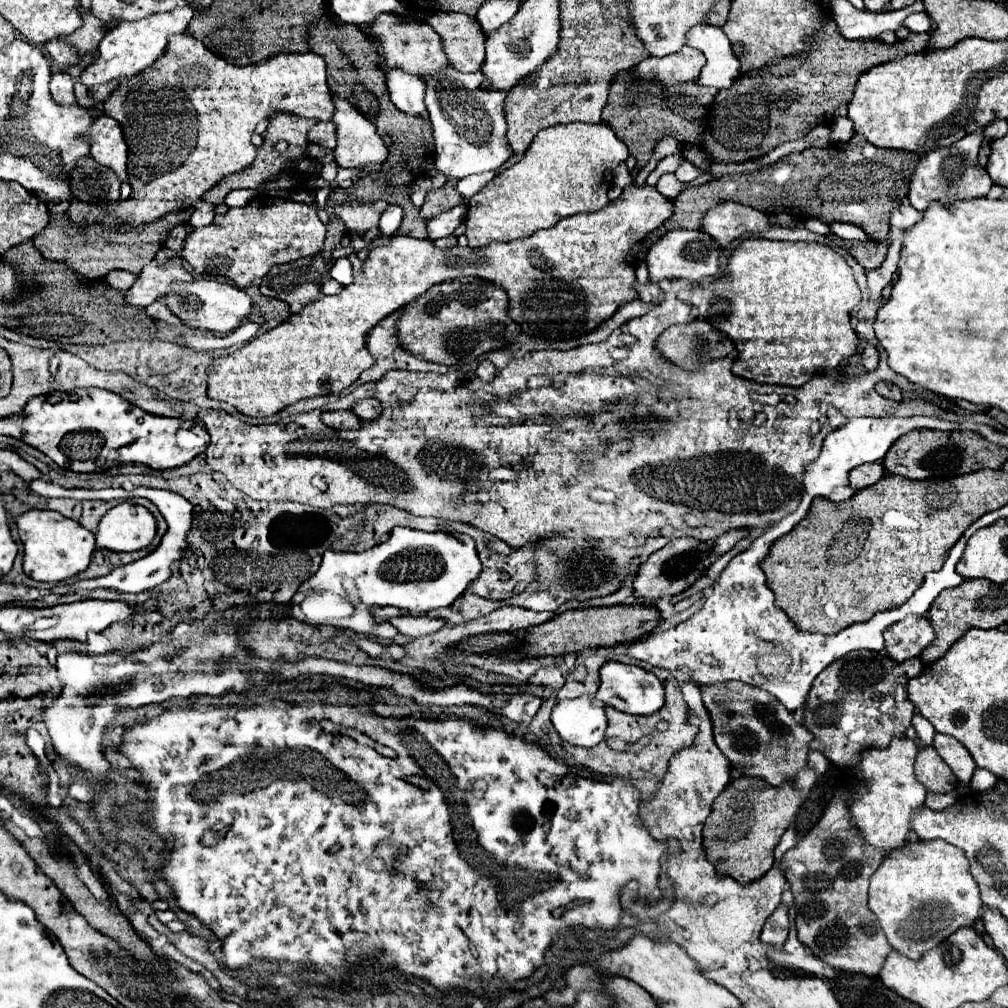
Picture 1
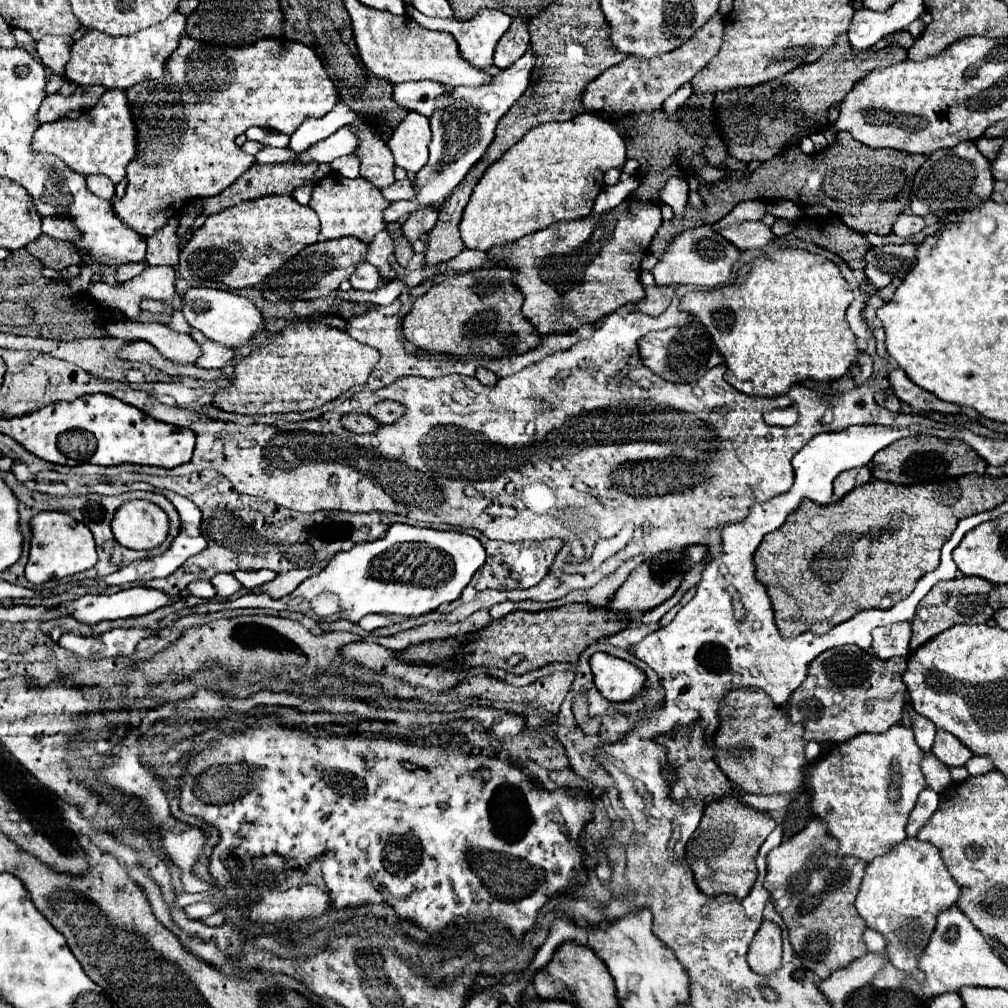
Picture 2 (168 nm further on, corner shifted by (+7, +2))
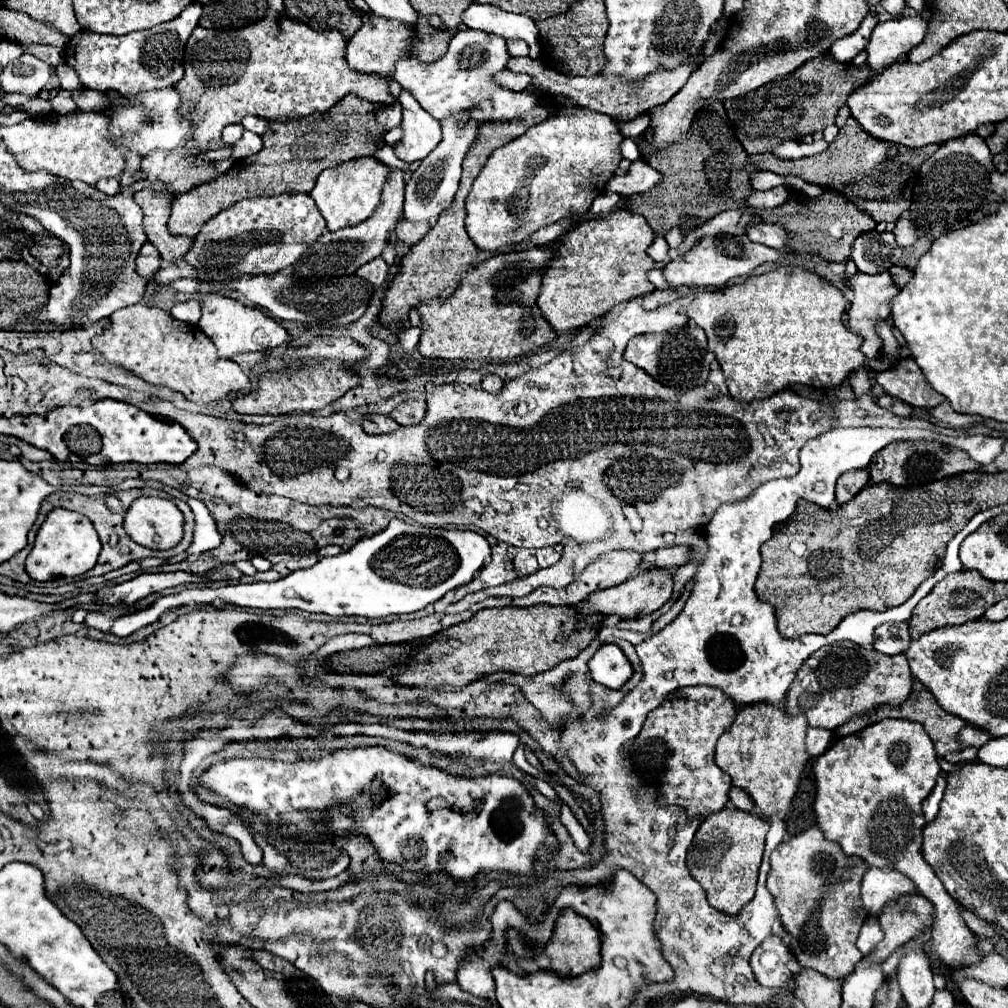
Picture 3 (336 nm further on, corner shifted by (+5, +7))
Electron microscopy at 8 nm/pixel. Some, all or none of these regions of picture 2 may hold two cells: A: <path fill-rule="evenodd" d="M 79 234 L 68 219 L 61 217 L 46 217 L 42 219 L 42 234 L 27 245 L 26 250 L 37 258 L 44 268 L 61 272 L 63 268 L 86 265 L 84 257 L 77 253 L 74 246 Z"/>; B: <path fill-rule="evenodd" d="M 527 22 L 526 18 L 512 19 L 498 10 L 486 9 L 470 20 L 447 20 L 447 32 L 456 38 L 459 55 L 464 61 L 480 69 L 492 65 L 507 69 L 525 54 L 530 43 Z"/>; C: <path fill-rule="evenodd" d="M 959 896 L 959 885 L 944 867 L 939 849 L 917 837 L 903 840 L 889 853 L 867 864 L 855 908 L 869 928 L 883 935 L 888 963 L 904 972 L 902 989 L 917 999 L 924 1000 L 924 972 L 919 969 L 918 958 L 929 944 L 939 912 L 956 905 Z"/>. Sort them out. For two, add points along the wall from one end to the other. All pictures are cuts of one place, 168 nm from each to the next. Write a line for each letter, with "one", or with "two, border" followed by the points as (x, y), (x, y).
A: two, border (42, 233), (47, 233), (57, 239), (73, 243)
B: two, border (512, 19), (510, 26), (502, 34), (494, 48), (494, 64)
C: one

